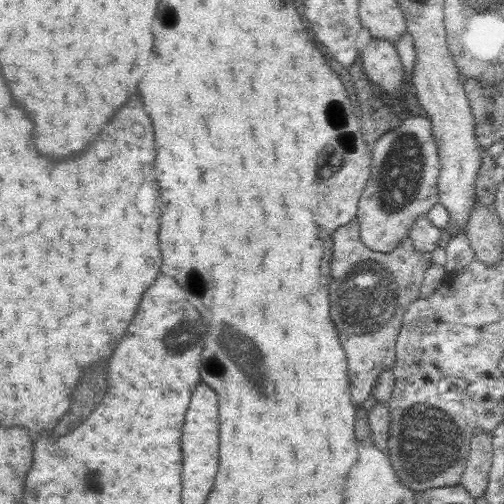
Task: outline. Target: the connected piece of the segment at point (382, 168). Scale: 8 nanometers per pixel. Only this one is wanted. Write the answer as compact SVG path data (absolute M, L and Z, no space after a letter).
M409 114L399 126L389 128L371 148L371 176L367 178L357 202L357 224L361 242L377 252L395 250L413 228L413 222L439 202L439 154L433 142L431 120Z

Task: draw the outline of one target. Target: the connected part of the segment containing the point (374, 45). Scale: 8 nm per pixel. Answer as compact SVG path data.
M371 38L361 52L363 74L387 94L399 94L399 86L405 80L405 68L397 54L395 44L383 38Z

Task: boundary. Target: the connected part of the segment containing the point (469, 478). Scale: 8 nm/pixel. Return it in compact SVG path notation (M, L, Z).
M475 430L471 444L469 444L465 470L459 480L459 484L467 490L473 502L481 498L487 490L487 478L491 472L491 464L493 464L493 436L485 434L483 430Z

